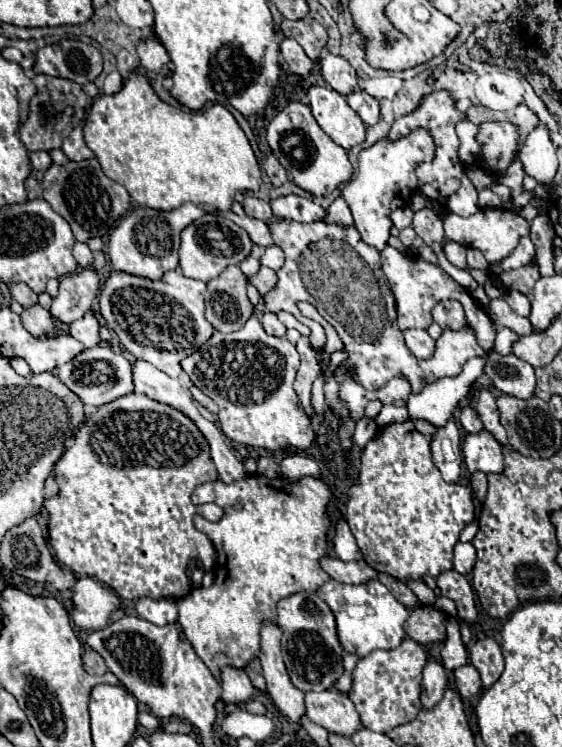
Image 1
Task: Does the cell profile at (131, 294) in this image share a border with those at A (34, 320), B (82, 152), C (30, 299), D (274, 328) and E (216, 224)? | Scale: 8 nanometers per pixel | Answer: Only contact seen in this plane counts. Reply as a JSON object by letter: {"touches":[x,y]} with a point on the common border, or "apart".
{"A":"apart","B":"apart","C":"apart","D":"apart","E":{"touches":[191,277]}}

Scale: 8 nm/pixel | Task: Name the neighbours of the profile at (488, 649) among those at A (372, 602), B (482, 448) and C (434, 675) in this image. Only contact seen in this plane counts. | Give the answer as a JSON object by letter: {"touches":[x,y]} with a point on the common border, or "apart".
{"A":"apart","B":"apart","C":"apart"}

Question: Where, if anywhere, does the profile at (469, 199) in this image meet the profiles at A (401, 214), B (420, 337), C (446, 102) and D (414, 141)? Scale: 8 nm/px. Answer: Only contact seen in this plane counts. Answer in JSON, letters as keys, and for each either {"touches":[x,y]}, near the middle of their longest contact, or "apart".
{"A":"apart","B":"apart","C":{"touches":[453,193]},"D":"apart"}

